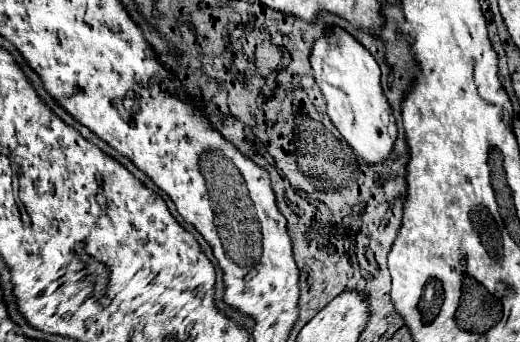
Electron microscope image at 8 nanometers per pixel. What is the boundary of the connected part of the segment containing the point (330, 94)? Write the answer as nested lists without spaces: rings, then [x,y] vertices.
[[[334,27],[326,39],[318,39],[310,63],[316,83],[326,101],[326,113],[346,143],[366,161],[382,163],[390,157],[398,129],[392,115],[392,107],[380,85],[380,67],[374,57],[346,31]]]

